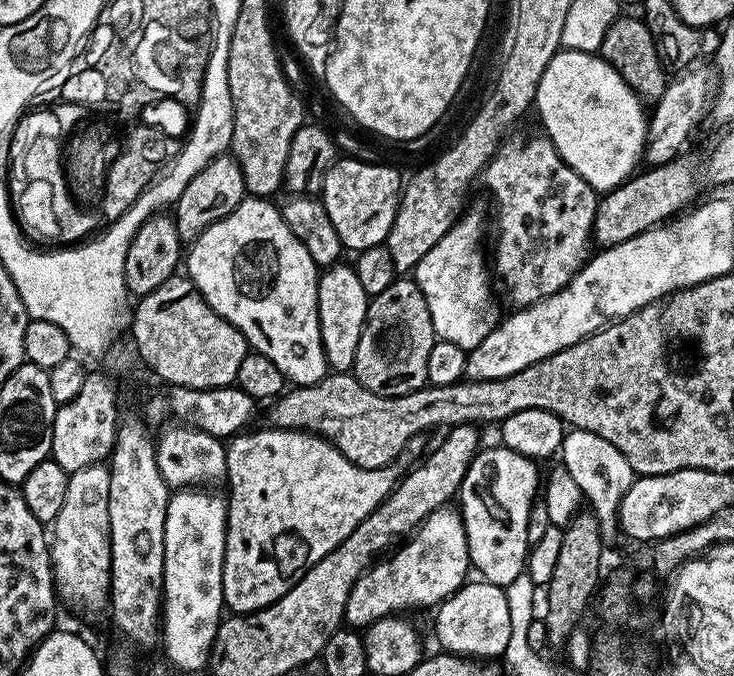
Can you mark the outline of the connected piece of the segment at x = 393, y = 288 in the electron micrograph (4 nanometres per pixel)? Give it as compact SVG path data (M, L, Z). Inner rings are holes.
M397 278L382 290L382 294L369 299L362 338L358 338L355 378L374 394L410 394L428 384L426 361L436 341L430 309L422 290L412 278Z

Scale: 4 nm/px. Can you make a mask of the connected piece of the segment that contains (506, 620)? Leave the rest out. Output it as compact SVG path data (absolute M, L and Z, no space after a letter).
M479 582L465 583L452 596L439 605L440 613L436 616L436 636L440 639L439 647L446 652L455 652L457 656L469 658L500 658L510 642L510 606L506 602L504 588L499 584Z

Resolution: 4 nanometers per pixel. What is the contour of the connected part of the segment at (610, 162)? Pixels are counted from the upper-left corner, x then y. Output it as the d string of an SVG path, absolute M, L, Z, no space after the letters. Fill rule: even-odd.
M571 50L556 52L538 82L534 112L544 123L543 135L551 140L566 166L573 168L597 193L614 190L641 167L644 145L648 143L645 105L635 90L620 77L618 70L611 68L600 55Z

